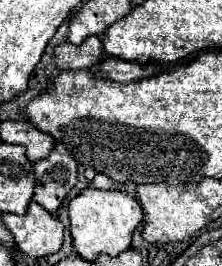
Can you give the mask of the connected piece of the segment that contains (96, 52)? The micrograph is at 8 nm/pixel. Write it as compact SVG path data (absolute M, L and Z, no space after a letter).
M90 36L84 40L84 44L76 46L72 42L62 42L54 48L56 66L58 70L80 70L80 68L92 68L100 64L100 60L106 60L108 54L102 48L102 40L98 36Z

